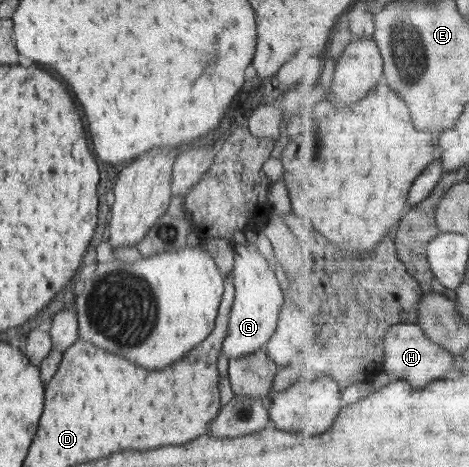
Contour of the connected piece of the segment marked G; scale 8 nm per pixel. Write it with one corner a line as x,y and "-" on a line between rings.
247,241
245,246
237,245
234,260
232,270
234,300
228,317
227,335
224,337
221,351
229,360
263,349
275,333
279,312
286,297
284,273
274,272
267,259
253,243

